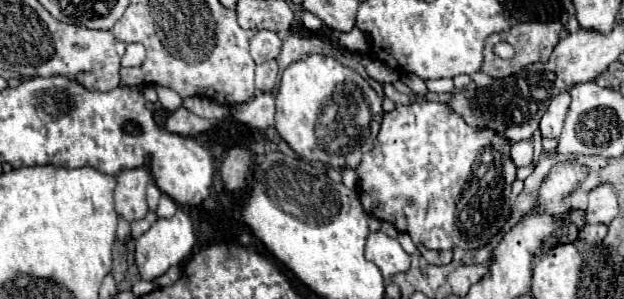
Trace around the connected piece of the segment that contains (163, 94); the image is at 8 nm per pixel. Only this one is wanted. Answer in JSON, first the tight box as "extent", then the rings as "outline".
{"extent":[155,86,181,110],"outline":[[[155,86],[157,90],[157,96],[159,96],[159,102],[163,104],[163,108],[167,110],[177,110],[181,106],[181,98],[177,92],[173,92],[171,88],[165,88],[165,86]]]}

